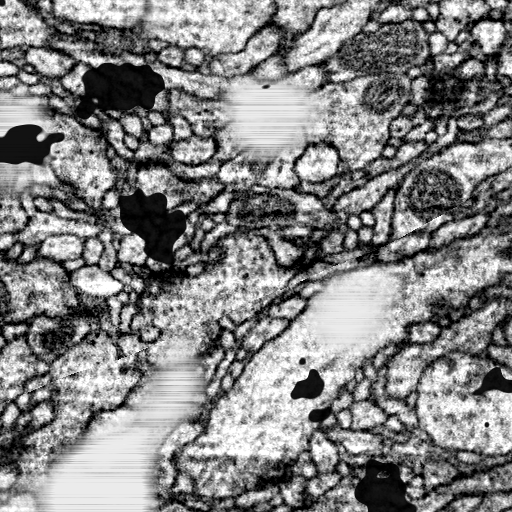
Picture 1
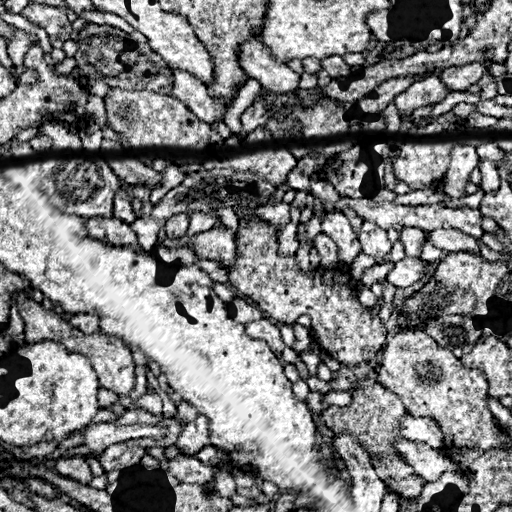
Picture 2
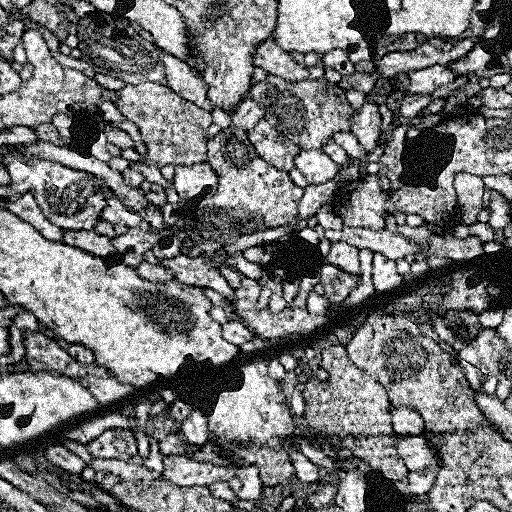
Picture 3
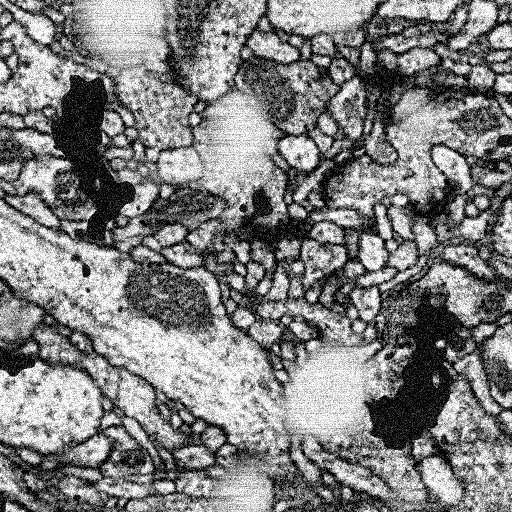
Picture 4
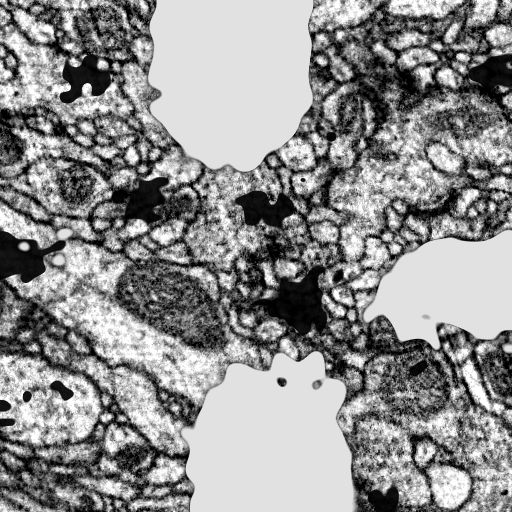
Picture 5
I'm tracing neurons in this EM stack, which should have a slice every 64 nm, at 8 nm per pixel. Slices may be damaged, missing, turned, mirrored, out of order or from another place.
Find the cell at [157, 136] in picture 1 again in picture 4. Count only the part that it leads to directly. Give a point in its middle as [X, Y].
[328, 126]

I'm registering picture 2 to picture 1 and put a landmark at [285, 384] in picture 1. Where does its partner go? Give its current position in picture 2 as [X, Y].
[241, 387]

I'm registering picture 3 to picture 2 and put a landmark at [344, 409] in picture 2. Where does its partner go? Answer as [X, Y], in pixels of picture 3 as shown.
[323, 388]

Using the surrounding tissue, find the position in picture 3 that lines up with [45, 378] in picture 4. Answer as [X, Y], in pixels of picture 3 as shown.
[42, 394]

